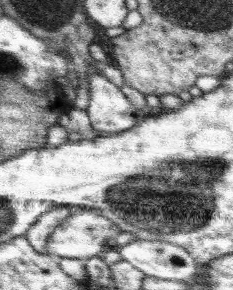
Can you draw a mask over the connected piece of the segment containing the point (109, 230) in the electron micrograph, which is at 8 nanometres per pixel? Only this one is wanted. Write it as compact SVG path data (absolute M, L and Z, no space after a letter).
M72 206L68 217L62 220L62 223L59 223L56 230L49 236L45 250L47 255L57 259L62 257L66 257L66 259L87 259L92 256L100 256L102 252L116 247L114 241L120 233L122 231L108 219L107 215L94 209Z

